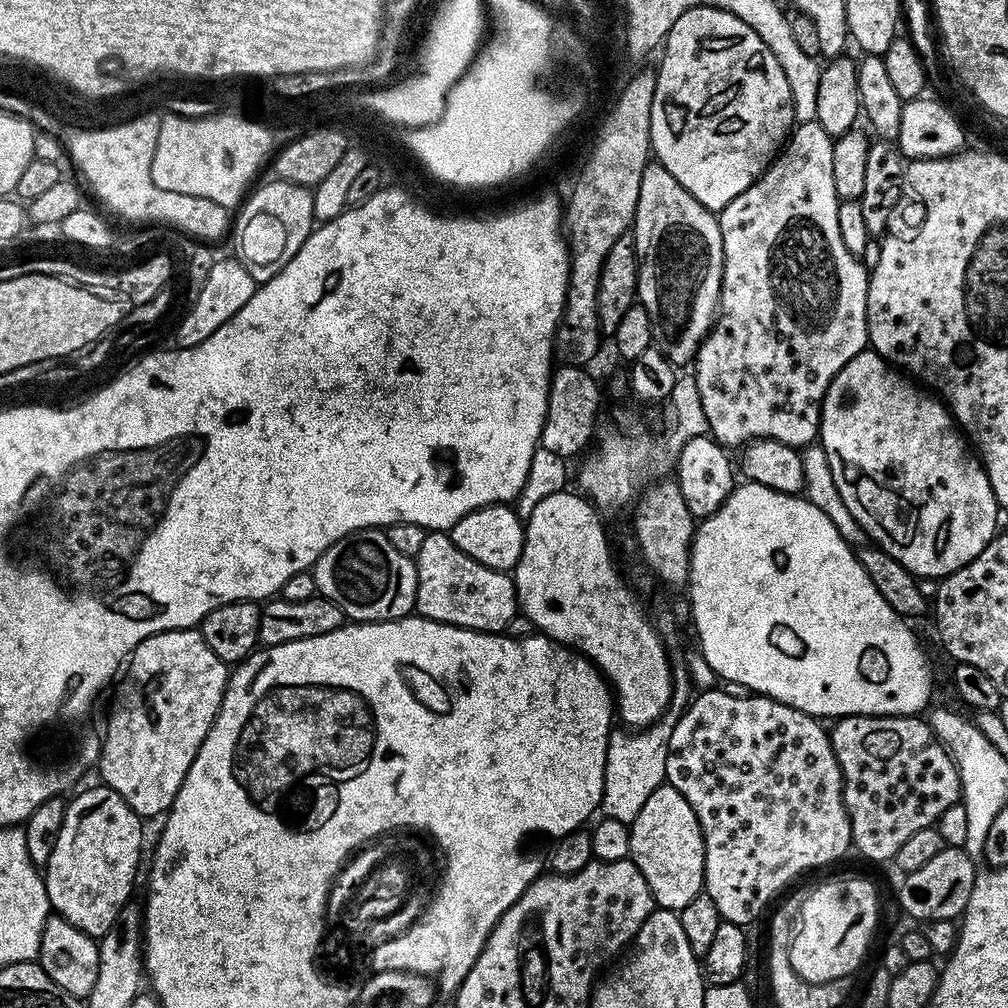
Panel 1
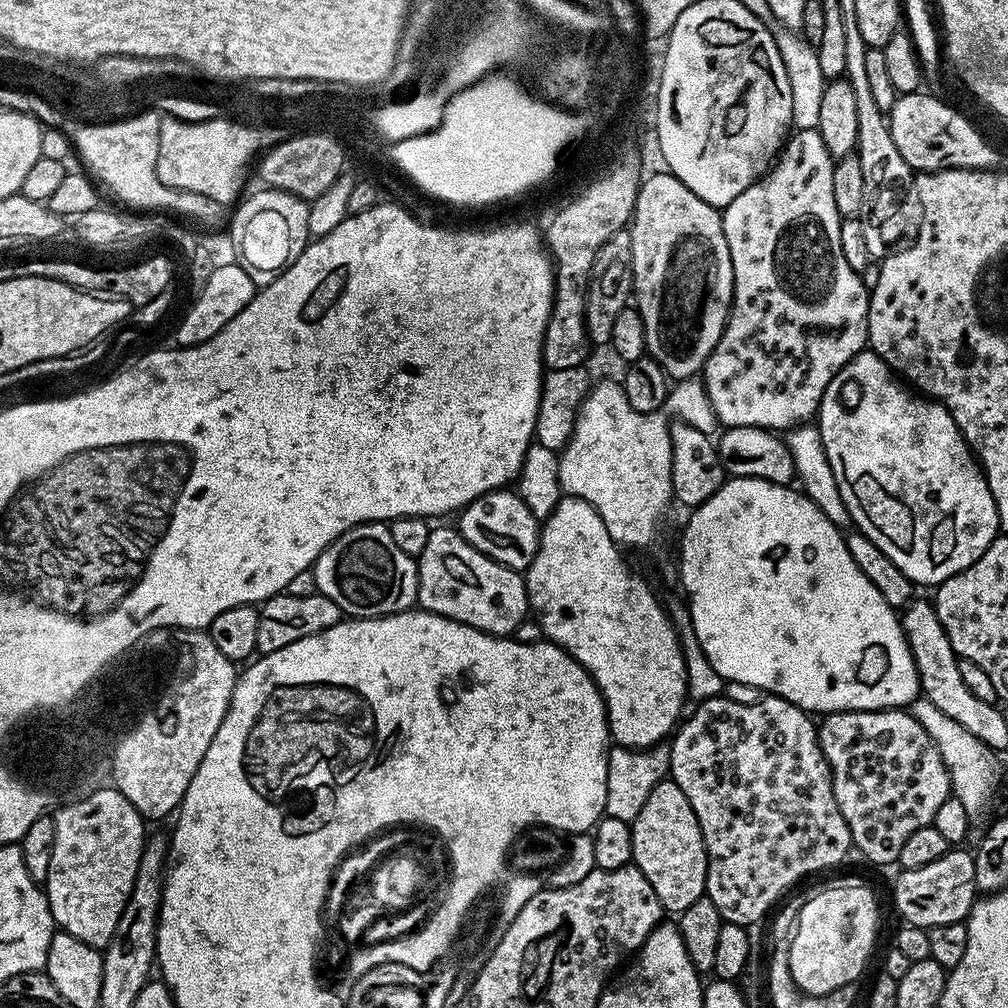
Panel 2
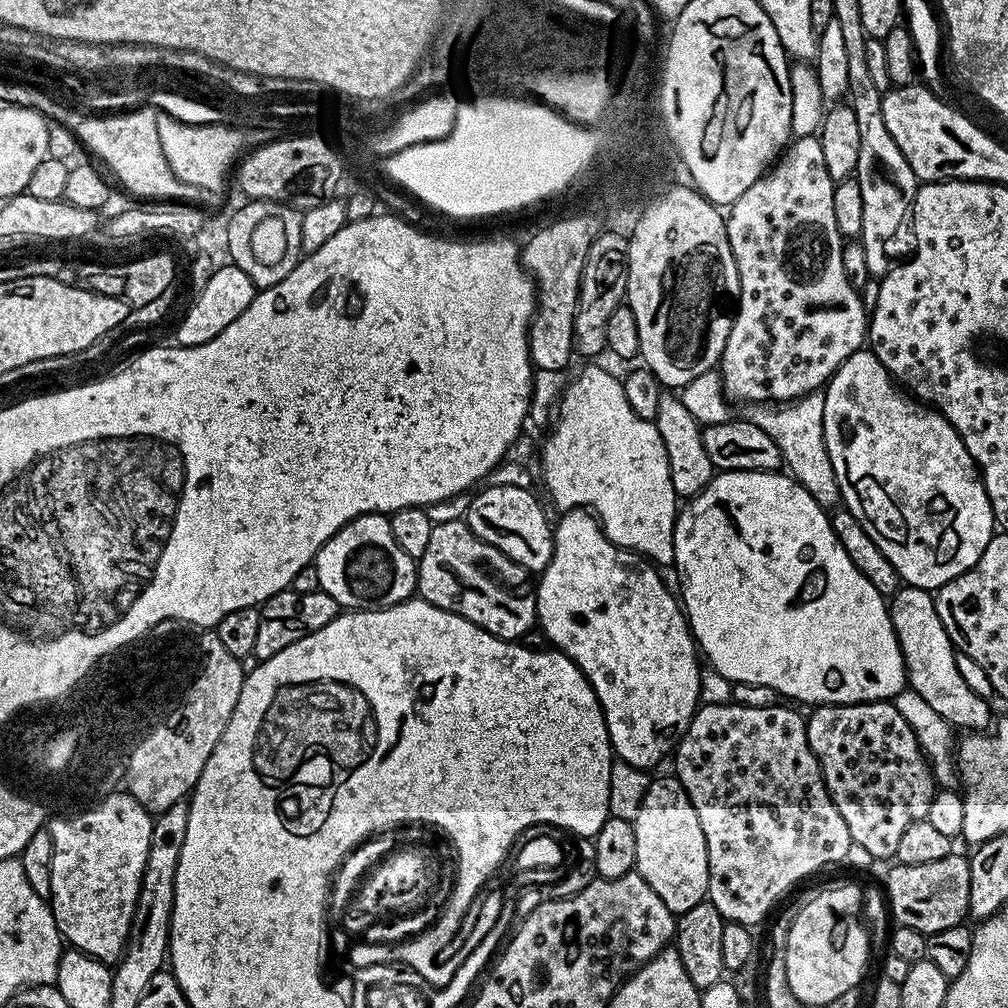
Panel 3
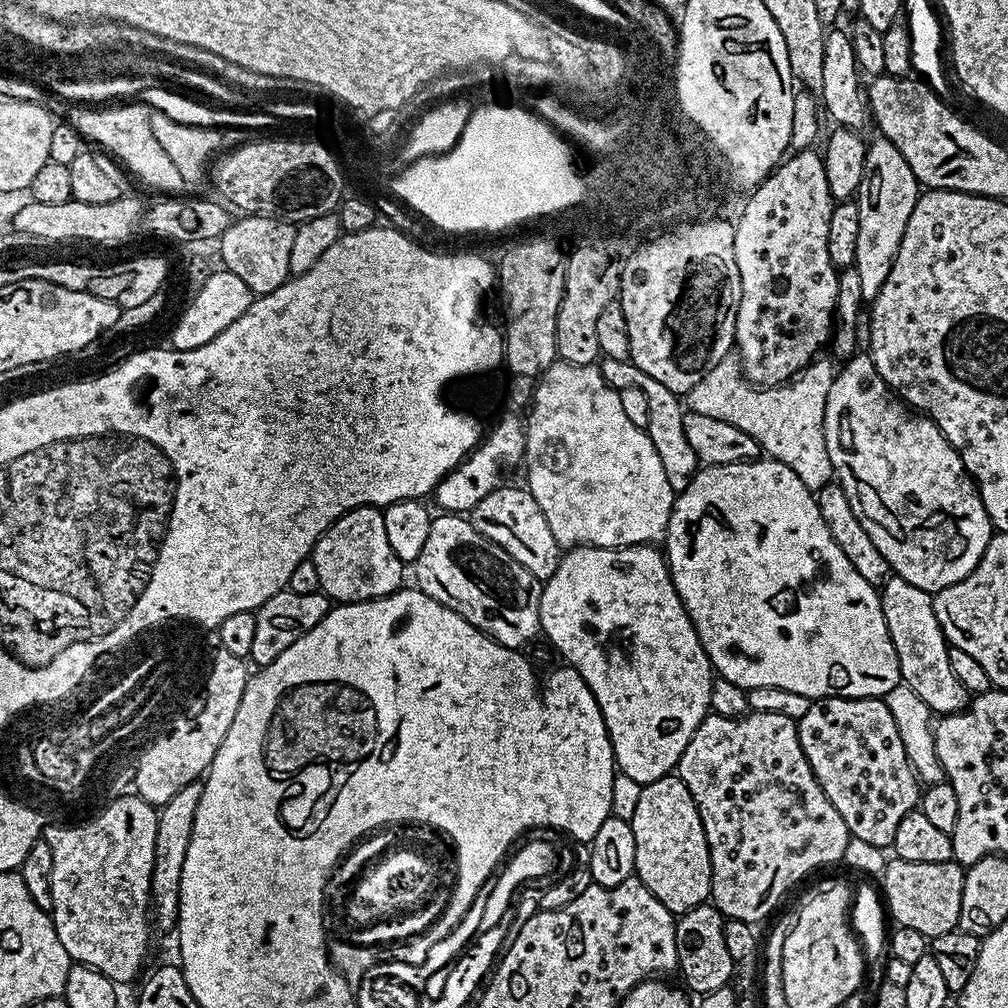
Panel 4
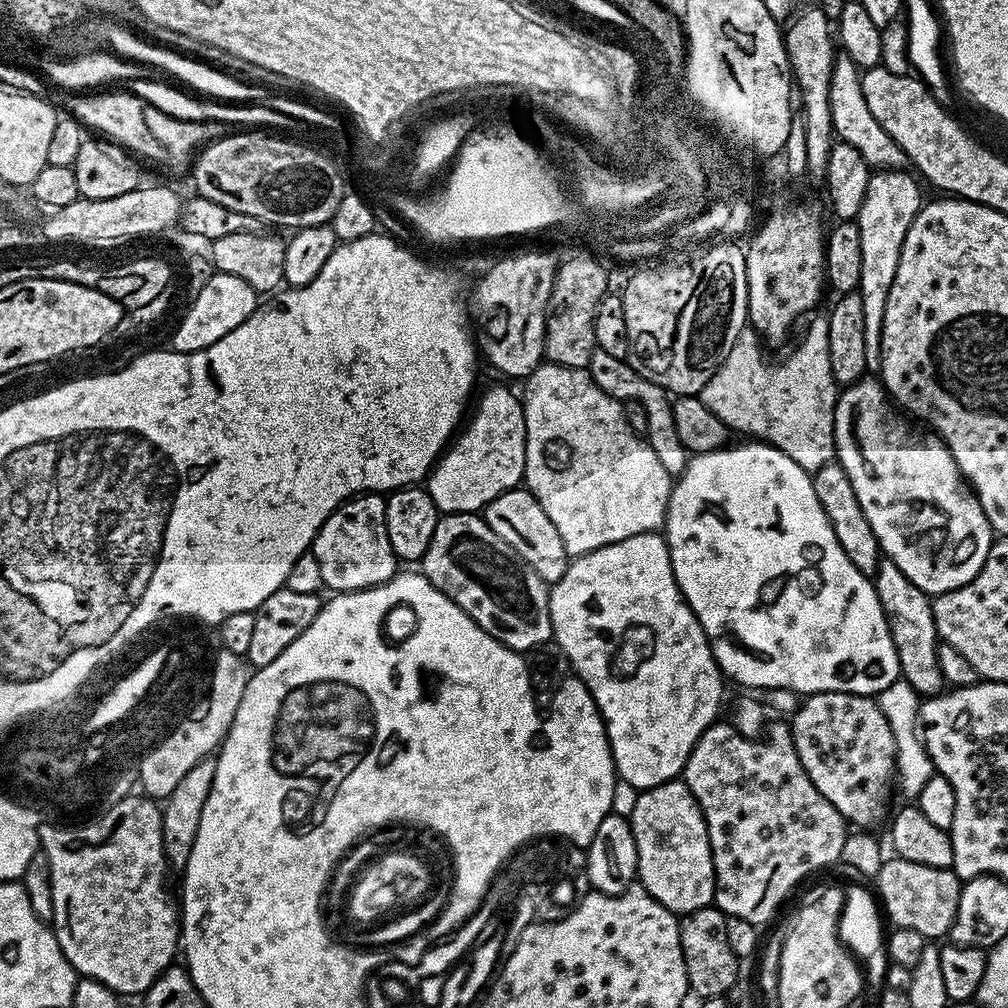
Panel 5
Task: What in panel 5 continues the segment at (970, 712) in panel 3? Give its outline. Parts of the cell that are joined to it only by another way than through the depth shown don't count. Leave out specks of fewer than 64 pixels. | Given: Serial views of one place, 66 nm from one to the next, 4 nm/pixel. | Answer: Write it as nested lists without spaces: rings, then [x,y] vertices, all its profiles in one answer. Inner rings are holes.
[[[887,558],[881,559],[880,570],[874,577],[874,583],[878,602],[882,606],[892,635],[894,650],[898,654],[901,677],[924,698],[945,691],[944,675],[938,666],[940,644],[929,593],[914,586],[914,582],[910,582],[910,578],[906,578],[906,574],[898,570],[896,563]]]

